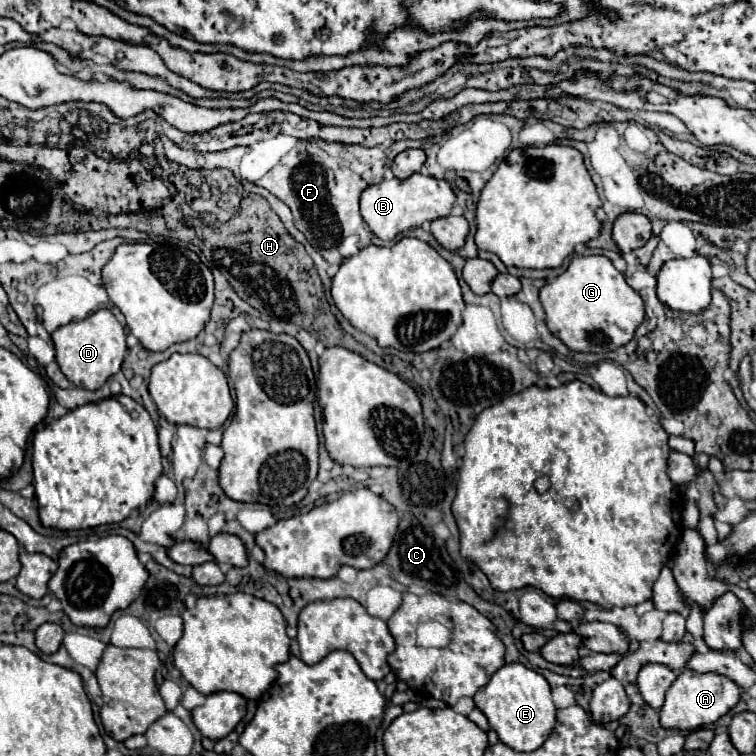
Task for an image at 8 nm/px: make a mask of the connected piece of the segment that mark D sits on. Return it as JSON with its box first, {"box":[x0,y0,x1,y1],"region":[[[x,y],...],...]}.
{"box":[52,309,128,391],"region":[[[100,309],[82,321],[72,321],[64,327],[58,327],[52,333],[52,341],[56,349],[56,363],[60,365],[62,373],[72,385],[82,385],[88,391],[100,389],[108,381],[108,377],[120,371],[124,353],[128,349],[124,327],[118,323],[110,309]]]}

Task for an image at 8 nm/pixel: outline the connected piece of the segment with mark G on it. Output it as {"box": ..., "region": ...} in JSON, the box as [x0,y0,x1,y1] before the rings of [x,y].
{"box":[540,255,644,351],"region":[[[602,255],[574,257],[562,275],[540,289],[540,301],[546,311],[548,329],[572,351],[614,351],[634,337],[636,327],[644,319],[642,297],[626,283],[612,261]]]}

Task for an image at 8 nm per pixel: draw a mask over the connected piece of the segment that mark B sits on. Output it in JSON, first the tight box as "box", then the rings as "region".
{"box":[360,173,456,241],"region":[[[414,173],[408,179],[392,177],[368,187],[360,197],[360,213],[376,237],[382,241],[394,241],[400,233],[412,227],[420,227],[424,221],[434,221],[438,217],[450,215],[454,201],[456,195],[448,181]]]}

